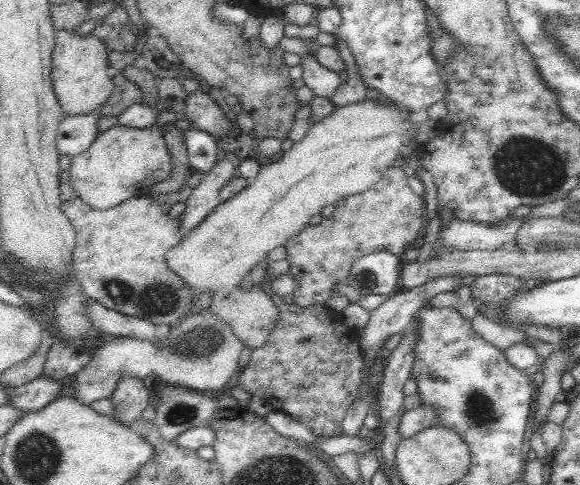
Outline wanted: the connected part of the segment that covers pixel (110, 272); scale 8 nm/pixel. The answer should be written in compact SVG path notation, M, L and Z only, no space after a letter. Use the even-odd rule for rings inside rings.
M144 193L132 196L130 199L115 205L114 207L108 209L90 209L80 198L76 197L70 199L70 201L61 202L59 205L59 210L68 218L68 221L72 224L75 229L75 237L77 245L75 246L75 252L72 253L72 270L74 270L74 275L80 280L80 285L82 285L83 294L86 298L97 301L100 305L103 305L106 309L112 309L124 313L132 317L146 318L156 325L170 325L176 323L177 319L182 316L182 314L188 311L190 303L196 301L196 297L192 291L187 287L184 287L184 283L166 267L165 253L168 252L174 245L178 245L182 239L184 239L184 231L178 229L177 218L170 217L167 215L166 205L160 205L154 202L150 196Z

